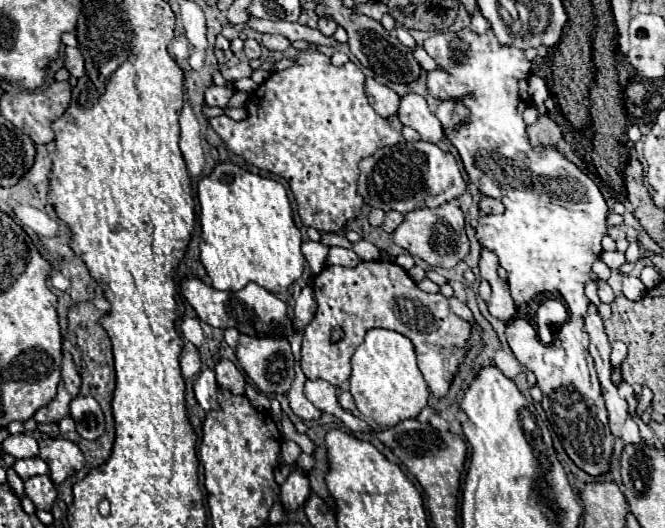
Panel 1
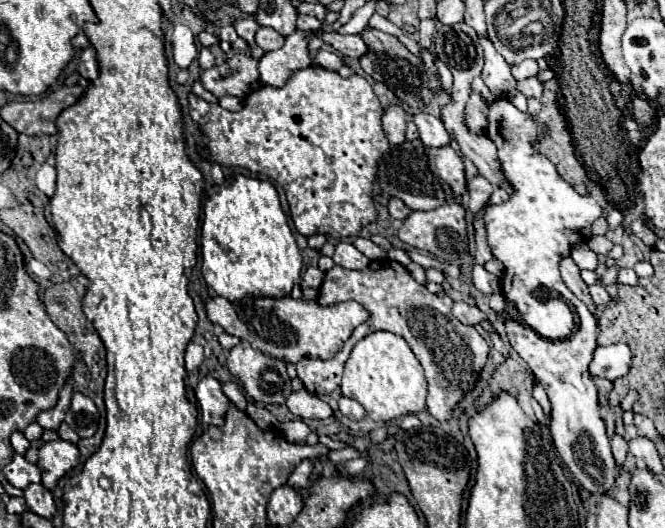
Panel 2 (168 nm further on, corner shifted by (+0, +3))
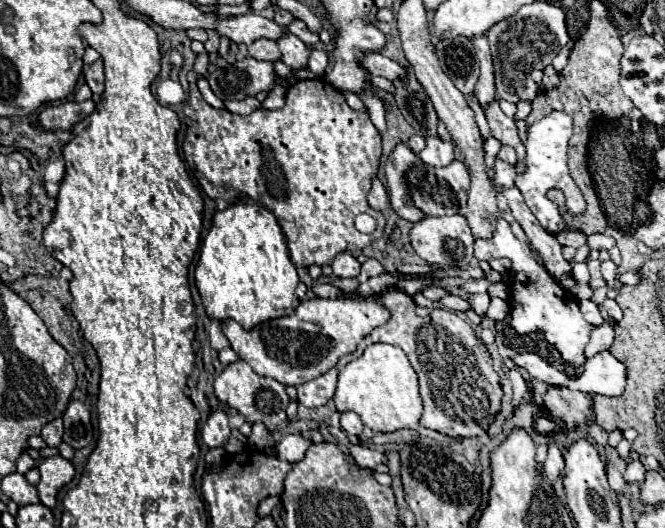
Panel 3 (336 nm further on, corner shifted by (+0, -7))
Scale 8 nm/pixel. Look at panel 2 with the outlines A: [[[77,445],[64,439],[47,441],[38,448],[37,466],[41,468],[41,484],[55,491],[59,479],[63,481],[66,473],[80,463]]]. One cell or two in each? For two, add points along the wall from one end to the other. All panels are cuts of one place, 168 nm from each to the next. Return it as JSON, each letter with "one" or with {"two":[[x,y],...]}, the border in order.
{"A":"one"}

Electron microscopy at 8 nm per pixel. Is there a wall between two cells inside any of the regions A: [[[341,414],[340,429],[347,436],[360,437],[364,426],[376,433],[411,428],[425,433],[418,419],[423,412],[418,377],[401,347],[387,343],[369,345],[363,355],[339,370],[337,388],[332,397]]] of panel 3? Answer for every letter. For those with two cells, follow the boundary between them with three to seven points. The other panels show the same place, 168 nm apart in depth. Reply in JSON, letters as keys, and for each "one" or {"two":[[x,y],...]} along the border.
{"A":{"two":[[342,413],[351,410],[360,418],[364,425]]}}

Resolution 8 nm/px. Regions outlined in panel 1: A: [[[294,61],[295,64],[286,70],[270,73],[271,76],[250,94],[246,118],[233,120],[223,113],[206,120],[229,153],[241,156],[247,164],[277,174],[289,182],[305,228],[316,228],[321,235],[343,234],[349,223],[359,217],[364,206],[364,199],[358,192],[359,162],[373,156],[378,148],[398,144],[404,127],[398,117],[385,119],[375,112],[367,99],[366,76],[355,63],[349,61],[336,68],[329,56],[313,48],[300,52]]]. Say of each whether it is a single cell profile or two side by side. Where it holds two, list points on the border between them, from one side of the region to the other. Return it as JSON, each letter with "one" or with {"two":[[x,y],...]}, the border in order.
{"A":"one"}

